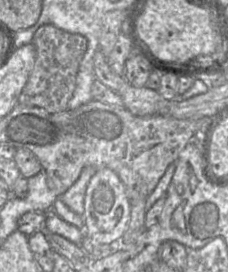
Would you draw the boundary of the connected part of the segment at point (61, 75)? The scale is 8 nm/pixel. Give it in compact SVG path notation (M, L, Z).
M44 24L36 29L32 43L36 48L35 64L19 97L19 104L43 108L51 113L62 112L67 109L73 96L79 66L87 51L88 41L80 34Z

